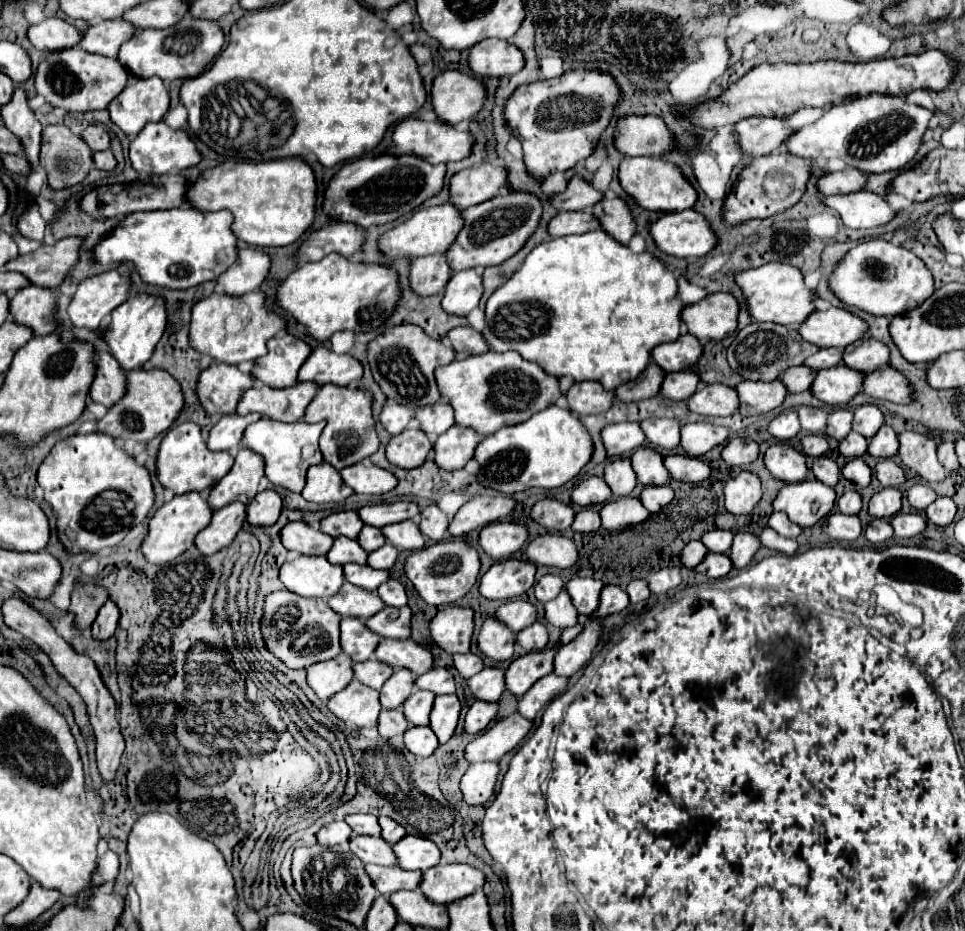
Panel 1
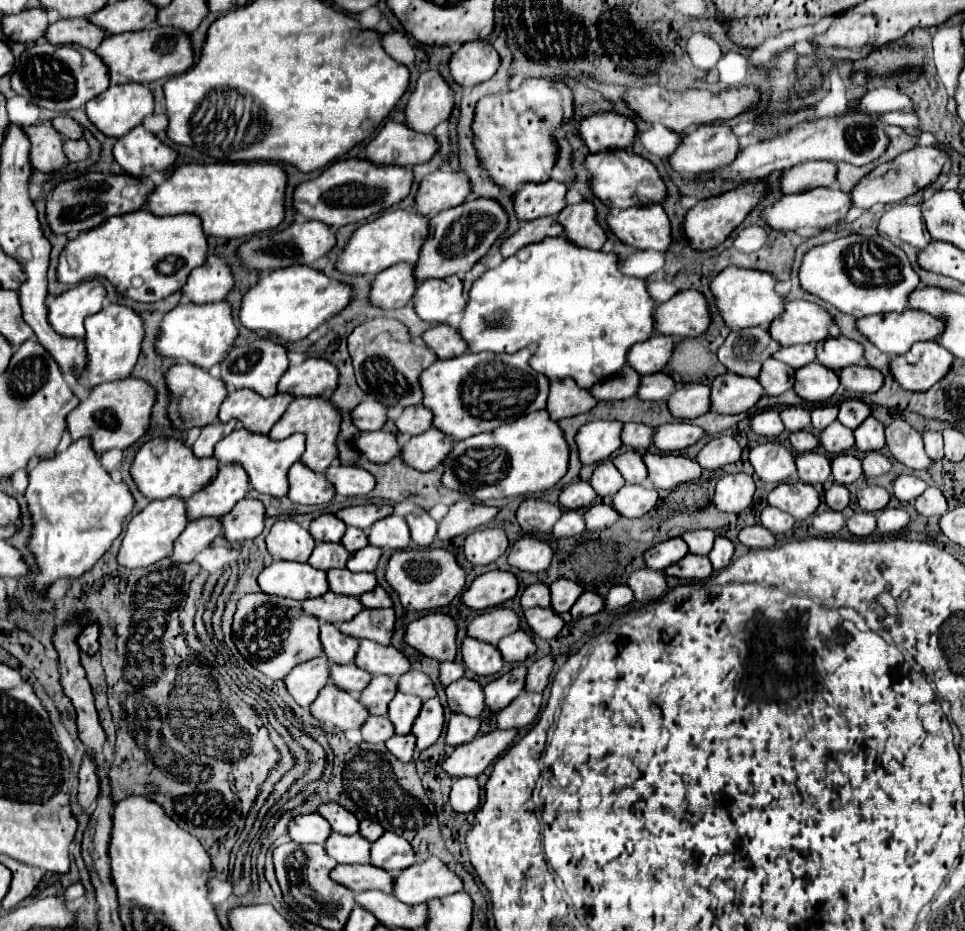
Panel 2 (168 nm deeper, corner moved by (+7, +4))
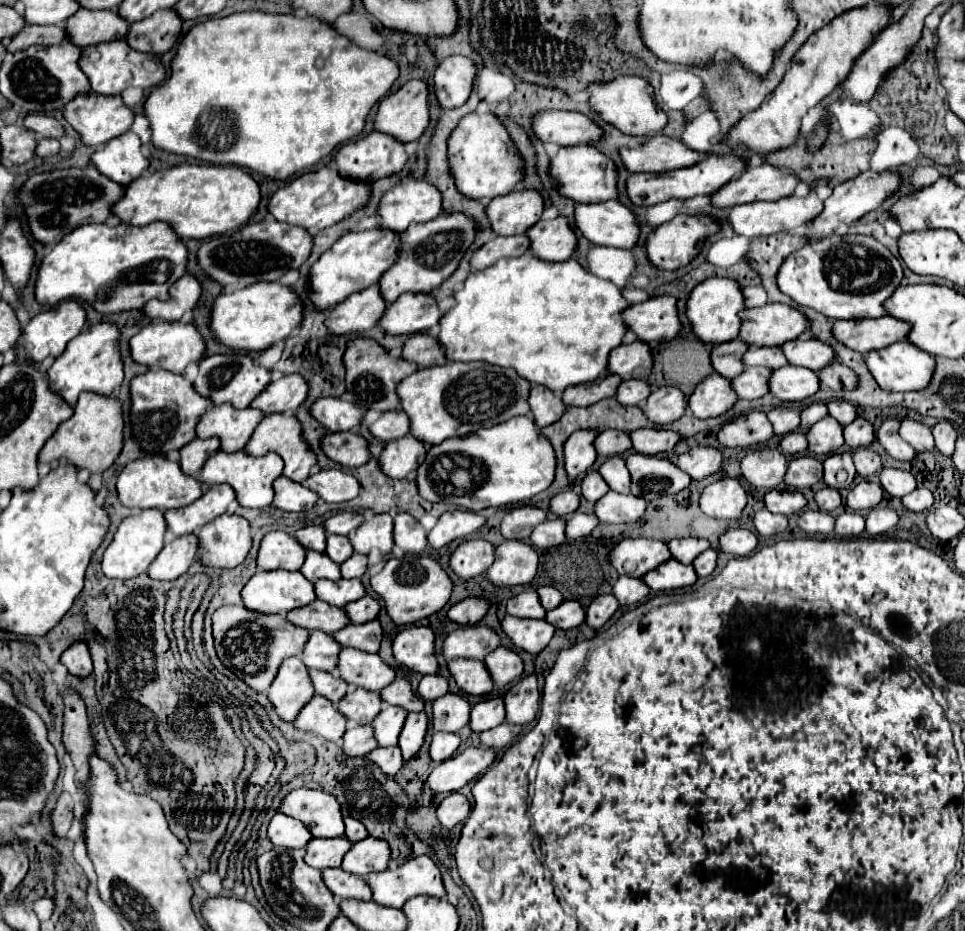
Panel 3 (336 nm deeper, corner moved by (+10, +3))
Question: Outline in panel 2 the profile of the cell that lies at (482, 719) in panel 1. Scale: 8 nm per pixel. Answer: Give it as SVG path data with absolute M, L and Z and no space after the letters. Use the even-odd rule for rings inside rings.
M452 713L446 729L446 745L464 745L476 737L478 729L478 717L464 717L462 713Z

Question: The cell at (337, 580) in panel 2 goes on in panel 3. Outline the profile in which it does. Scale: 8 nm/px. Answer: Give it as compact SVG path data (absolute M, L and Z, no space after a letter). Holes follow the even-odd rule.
M353 578L353 580L319 580L315 584L315 594L319 600L325 600L327 604L333 604L333 606L345 606L347 602L353 602L357 598L363 598L365 596L365 586L361 580Z

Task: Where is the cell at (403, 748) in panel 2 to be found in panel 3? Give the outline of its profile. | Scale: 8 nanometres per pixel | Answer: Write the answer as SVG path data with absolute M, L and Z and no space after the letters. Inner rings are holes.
M379 746L373 752L369 752L369 758L373 758L373 762L377 762L381 766L381 770L385 770L385 774L389 774L389 776L395 776L403 766L399 746L387 746L387 748Z

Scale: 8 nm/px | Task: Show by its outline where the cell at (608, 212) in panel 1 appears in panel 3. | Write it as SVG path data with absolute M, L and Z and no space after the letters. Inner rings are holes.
M557 216L553 220L539 220L527 232L535 256L549 262L569 260L577 250L575 230L567 224L567 216Z

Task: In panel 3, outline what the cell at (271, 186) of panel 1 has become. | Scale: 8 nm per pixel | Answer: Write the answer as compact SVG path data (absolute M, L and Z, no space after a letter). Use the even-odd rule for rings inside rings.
M181 164L131 182L125 196L113 206L113 214L119 216L121 222L133 226L147 226L163 220L169 222L183 240L201 240L245 226L257 212L259 198L259 184L239 166Z

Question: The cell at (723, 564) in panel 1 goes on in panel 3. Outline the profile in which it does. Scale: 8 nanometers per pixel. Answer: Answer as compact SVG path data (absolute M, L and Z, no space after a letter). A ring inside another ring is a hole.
M675 558L663 562L659 568L655 568L653 572L643 576L645 584L659 592L659 590L673 590L673 588L683 588L683 586L691 586L697 582L697 572L695 568L689 564L681 564Z

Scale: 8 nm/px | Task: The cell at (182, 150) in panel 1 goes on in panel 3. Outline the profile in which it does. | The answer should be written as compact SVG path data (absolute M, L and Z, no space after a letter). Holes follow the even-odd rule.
M125 132L97 148L91 162L101 174L123 186L131 184L149 168L149 160L141 152L141 140L133 132Z

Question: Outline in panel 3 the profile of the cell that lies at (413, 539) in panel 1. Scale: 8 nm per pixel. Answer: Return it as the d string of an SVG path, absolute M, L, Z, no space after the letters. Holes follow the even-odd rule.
M375 514L361 528L355 530L351 544L355 552L369 554L371 548L379 548L383 554L391 554L393 542L393 518L391 514Z

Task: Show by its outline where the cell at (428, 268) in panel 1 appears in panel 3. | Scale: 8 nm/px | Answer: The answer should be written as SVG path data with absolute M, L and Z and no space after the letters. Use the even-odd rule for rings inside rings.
M371 284L337 304L325 324L333 334L361 334L381 320L387 306L379 284Z

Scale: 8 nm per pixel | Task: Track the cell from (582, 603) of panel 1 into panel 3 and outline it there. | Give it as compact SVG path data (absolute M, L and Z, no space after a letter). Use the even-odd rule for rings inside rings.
M541 586L537 592L539 592L539 598L541 598L545 610L553 610L565 600L563 594L555 586Z

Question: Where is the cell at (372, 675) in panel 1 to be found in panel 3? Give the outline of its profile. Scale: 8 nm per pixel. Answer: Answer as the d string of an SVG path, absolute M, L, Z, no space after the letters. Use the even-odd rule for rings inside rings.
M309 670L309 674L311 674L313 686L315 686L315 692L327 696L333 704L337 704L345 696L345 692L349 688L349 684L345 684L345 680L341 680L339 676L333 676L331 672Z

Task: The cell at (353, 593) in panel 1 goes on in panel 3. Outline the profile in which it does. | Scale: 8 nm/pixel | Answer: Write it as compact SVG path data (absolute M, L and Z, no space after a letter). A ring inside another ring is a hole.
M319 598L313 600L309 606L291 610L287 618L295 626L303 626L307 630L325 630L327 634L333 634L335 630L341 630L349 624L349 616L343 608L331 606Z

